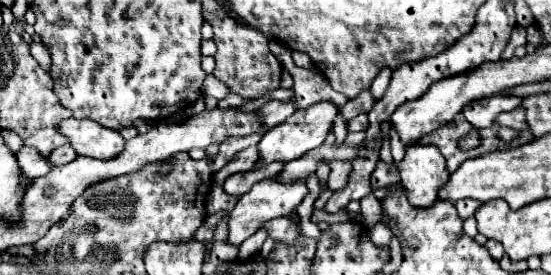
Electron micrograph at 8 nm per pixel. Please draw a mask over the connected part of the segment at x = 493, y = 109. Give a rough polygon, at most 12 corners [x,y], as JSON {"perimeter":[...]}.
{"perimeter":[[500,95],[466,105],[462,113],[476,129],[492,127],[520,97]]}

